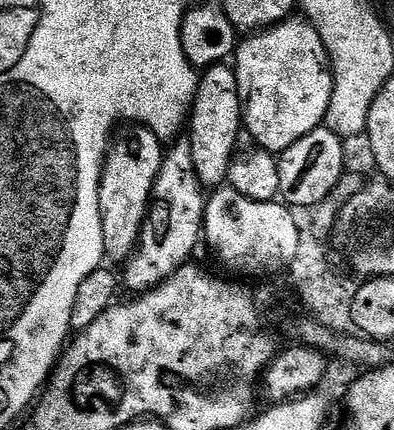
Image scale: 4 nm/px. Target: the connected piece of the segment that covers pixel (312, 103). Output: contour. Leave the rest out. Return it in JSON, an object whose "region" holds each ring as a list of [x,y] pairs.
{"region":[[[290,18],[284,24],[276,25],[268,30],[258,31],[256,34],[250,35],[248,38],[242,39],[236,45],[235,71],[238,77],[245,78],[249,76],[249,88],[247,84],[247,95],[243,100],[243,128],[246,133],[253,135],[253,140],[257,143],[258,149],[264,150],[270,154],[280,154],[285,152],[293,143],[299,142],[305,135],[311,134],[316,128],[322,127],[325,123],[325,115],[331,106],[331,94],[333,93],[333,71],[330,66],[329,55],[326,52],[326,47],[323,46],[323,40],[319,36],[312,24],[304,19]]]}

